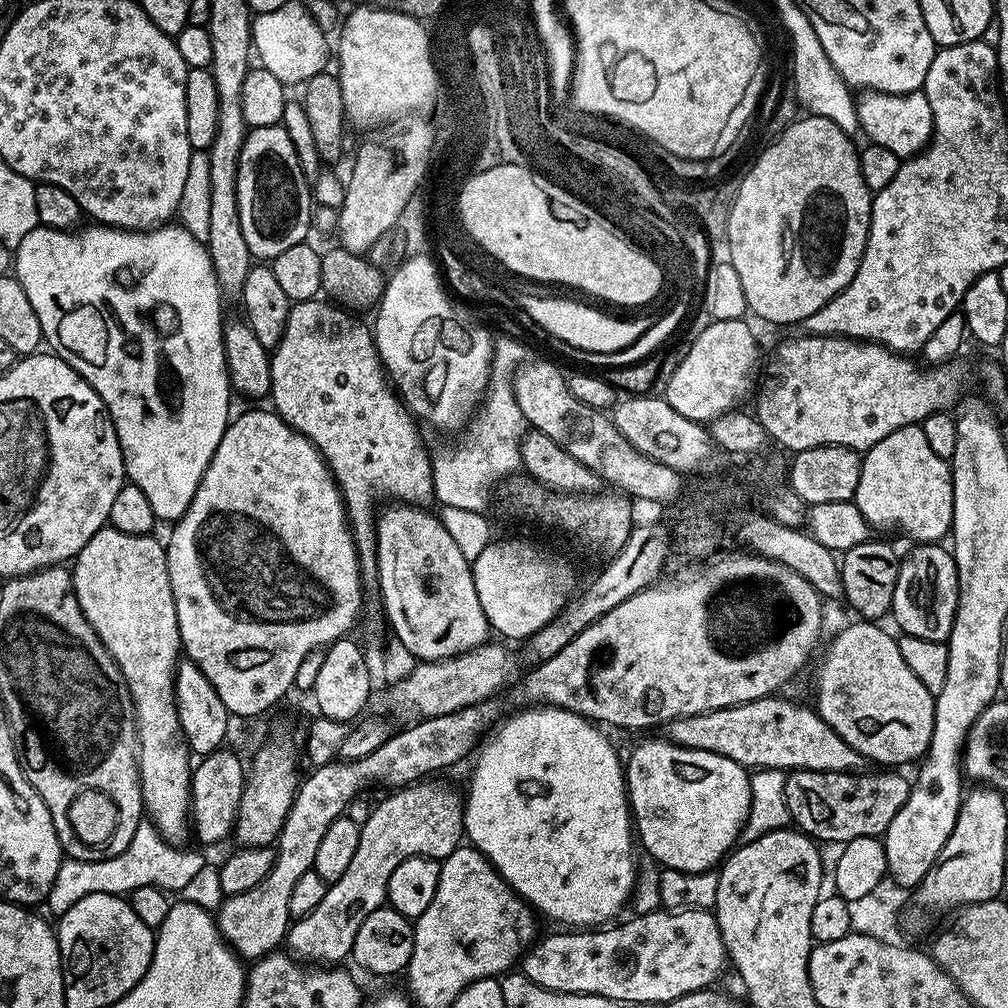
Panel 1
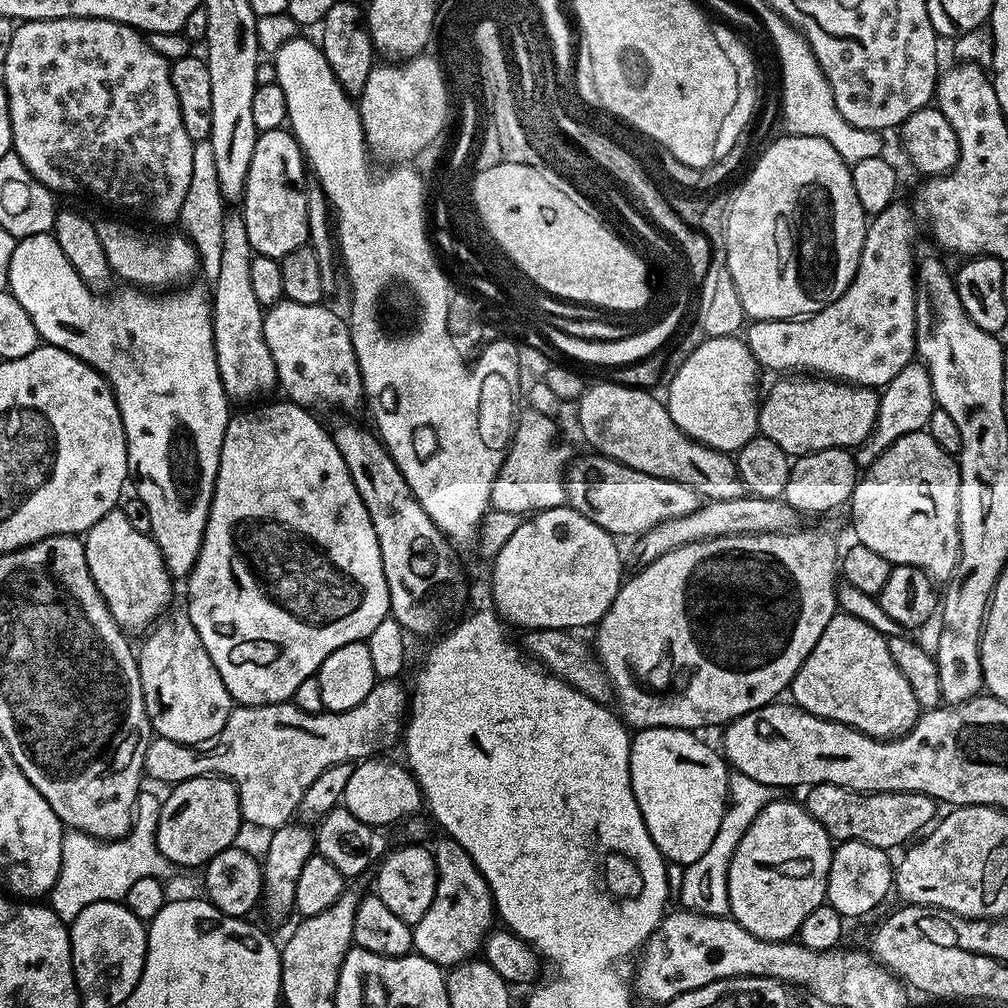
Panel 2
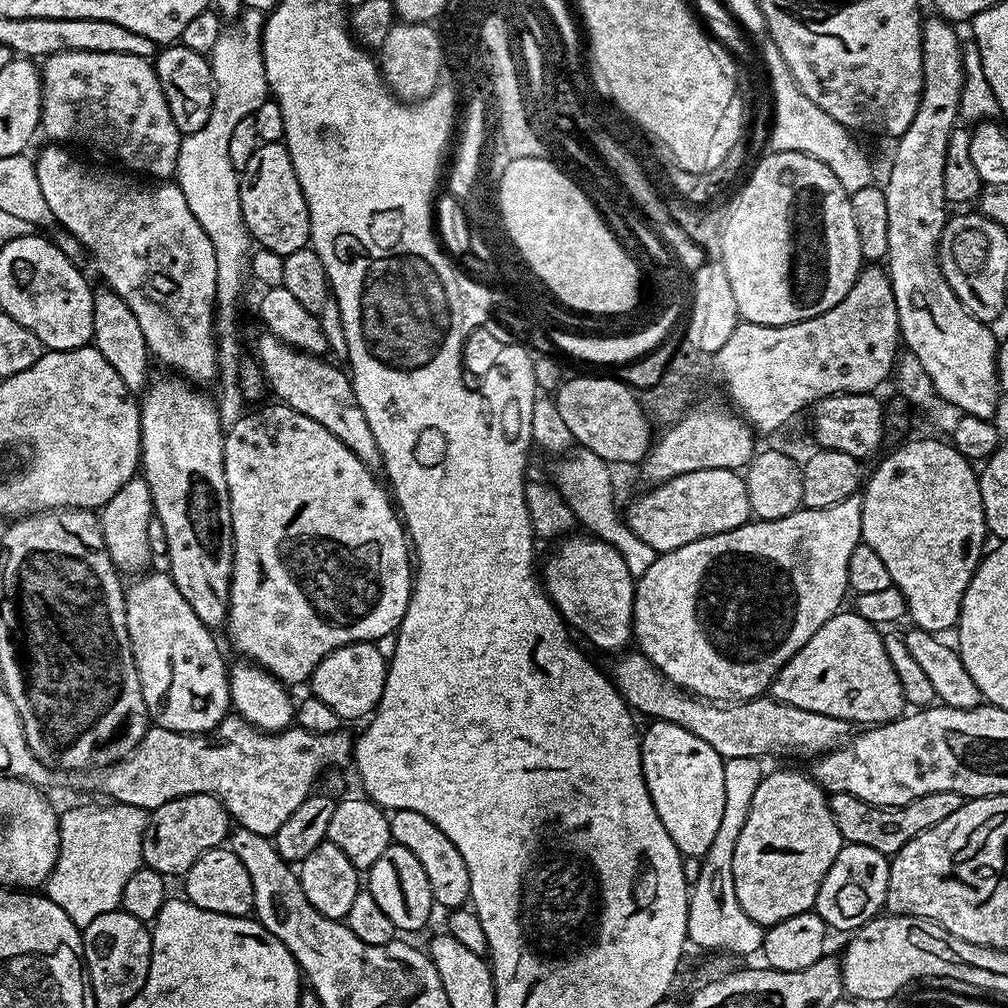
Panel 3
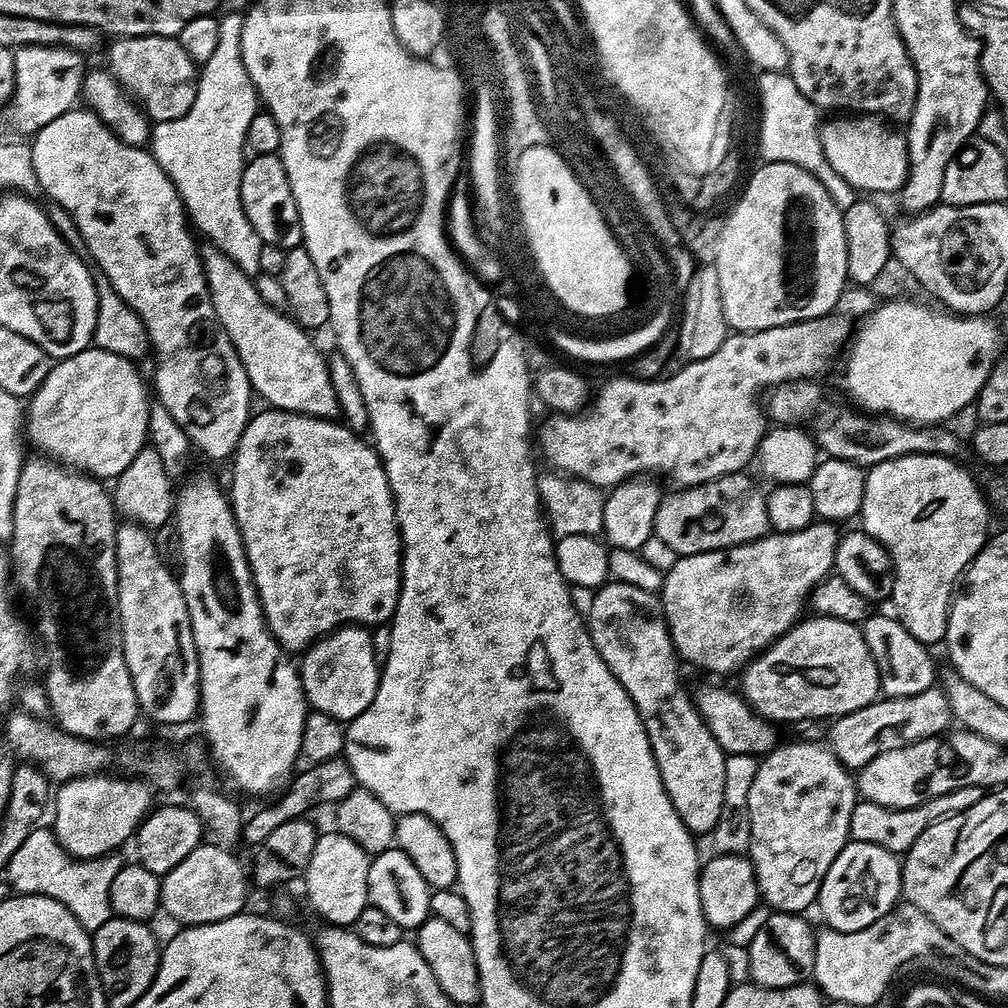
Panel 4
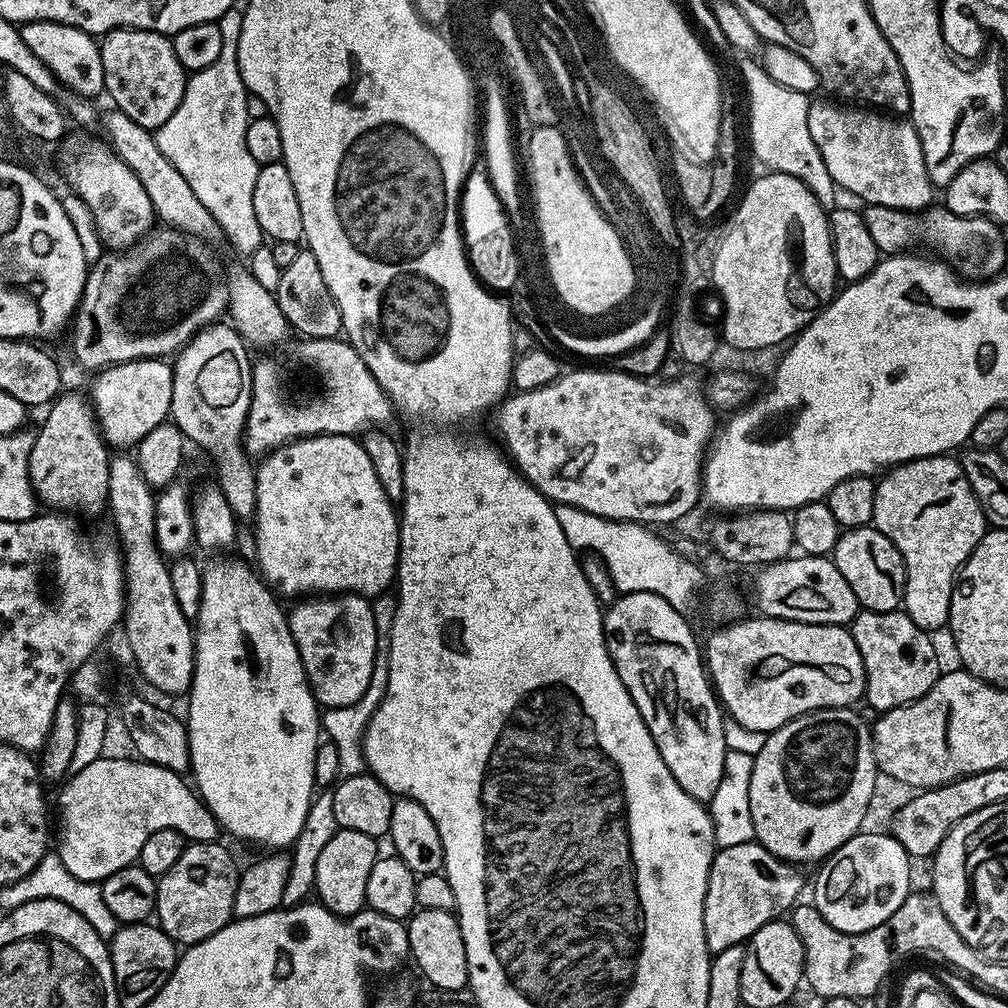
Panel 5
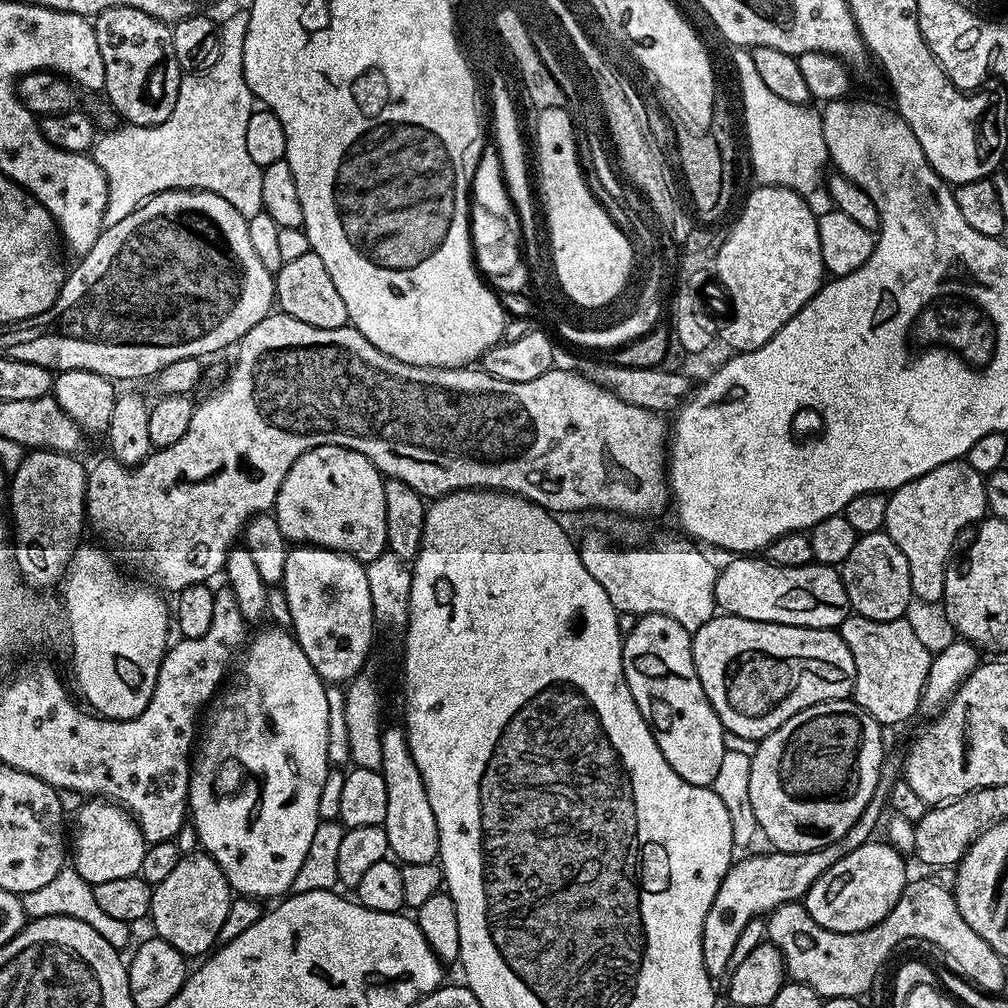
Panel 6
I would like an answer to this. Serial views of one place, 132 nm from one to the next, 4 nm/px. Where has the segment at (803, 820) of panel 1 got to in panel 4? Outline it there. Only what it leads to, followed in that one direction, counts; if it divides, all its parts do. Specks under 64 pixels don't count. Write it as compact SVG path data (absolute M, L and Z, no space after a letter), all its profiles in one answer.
M962 786L950 790L946 794L938 794L918 806L909 808L887 808L860 798L857 799L854 810L850 814L848 835L852 840L870 842L874 846L882 846L891 852L903 854L910 850L910 846L914 846L914 842L918 842L922 830L934 826L934 822L938 822L942 818L962 814L962 810L970 810L970 806L974 806L974 802L982 799L984 793L985 789L978 786Z

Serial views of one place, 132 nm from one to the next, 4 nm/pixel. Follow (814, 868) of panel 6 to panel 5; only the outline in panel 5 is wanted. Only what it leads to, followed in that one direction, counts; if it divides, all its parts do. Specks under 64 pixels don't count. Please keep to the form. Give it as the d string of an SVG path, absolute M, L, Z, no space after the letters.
M755 842L720 848L710 866L704 899L704 933L709 953L744 944L766 922L783 917L801 899L804 876L800 872L803 871L797 865L778 859Z

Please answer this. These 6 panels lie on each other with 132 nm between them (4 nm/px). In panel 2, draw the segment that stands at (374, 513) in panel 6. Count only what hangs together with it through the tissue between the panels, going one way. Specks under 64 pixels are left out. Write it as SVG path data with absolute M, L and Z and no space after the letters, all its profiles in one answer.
M272 402L249 407L249 412L240 412L237 416L235 413L228 421L220 447L216 489L212 495L202 550L186 580L189 596L186 611L190 622L194 622L194 630L198 630L198 638L202 638L202 646L206 646L206 654L210 654L226 690L240 706L262 706L291 701L294 690L298 690L298 686L302 686L306 678L317 675L322 662L326 662L326 658L330 658L334 650L347 644L367 641L378 624L390 616L390 586L386 584L386 570L382 566L378 534L358 494L358 486L354 486L354 478L350 478L350 470L346 470L346 462L338 446L332 441L331 431L327 427L324 429L308 413L311 411L307 407L291 402L270 403Z

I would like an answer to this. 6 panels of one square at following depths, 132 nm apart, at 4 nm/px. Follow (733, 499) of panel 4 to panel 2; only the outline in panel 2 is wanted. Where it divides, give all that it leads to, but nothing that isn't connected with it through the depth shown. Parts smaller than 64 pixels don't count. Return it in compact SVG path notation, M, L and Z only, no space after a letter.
M587 455L581 460L573 459L568 465L564 478L564 489L568 495L566 504L586 514L590 522L598 522L598 526L611 536L639 538L670 518L682 518L701 508L700 495L690 486L682 486L682 482L642 474L642 470L634 470L622 462L611 460L609 456Z

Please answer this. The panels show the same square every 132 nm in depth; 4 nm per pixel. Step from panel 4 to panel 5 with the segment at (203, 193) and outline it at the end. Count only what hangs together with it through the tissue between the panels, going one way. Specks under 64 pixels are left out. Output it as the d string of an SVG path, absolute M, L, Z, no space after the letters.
M233 10L221 16L218 23L222 30L222 51L214 62L210 62L210 66L206 66L206 70L198 70L187 77L184 97L178 110L174 110L174 114L170 114L170 118L166 118L166 122L161 128L155 129L154 135L158 142L158 150L162 150L166 154L166 158L170 158L170 162L174 162L178 174L182 174L182 178L186 178L186 182L190 182L190 190L194 190L194 195L202 201L202 206L206 206L206 210L210 210L210 214L214 214L222 236L225 236L238 251L250 254L261 248L266 237L262 226L258 226L257 216L254 215L254 182L258 182L261 164L254 162L250 150L246 150L246 126L250 119L250 111L248 112L250 93L242 82L236 53L242 15L239 11Z

